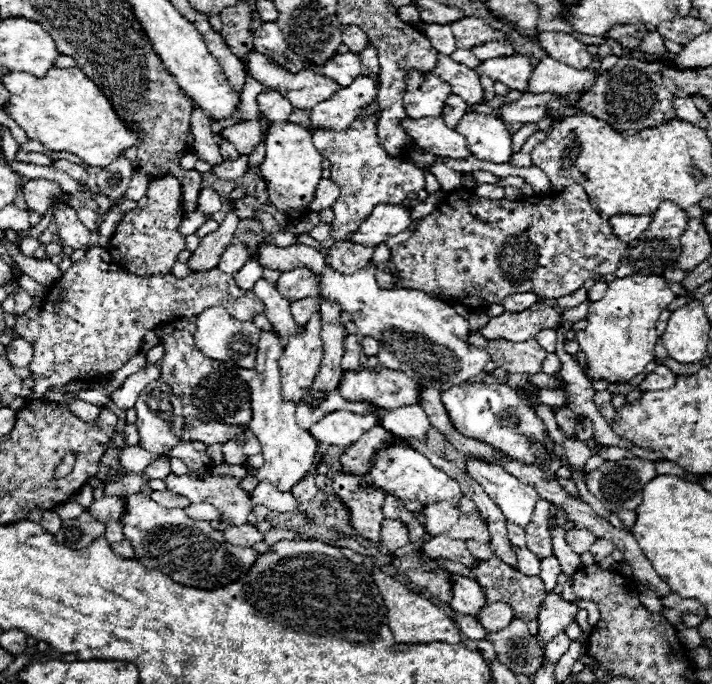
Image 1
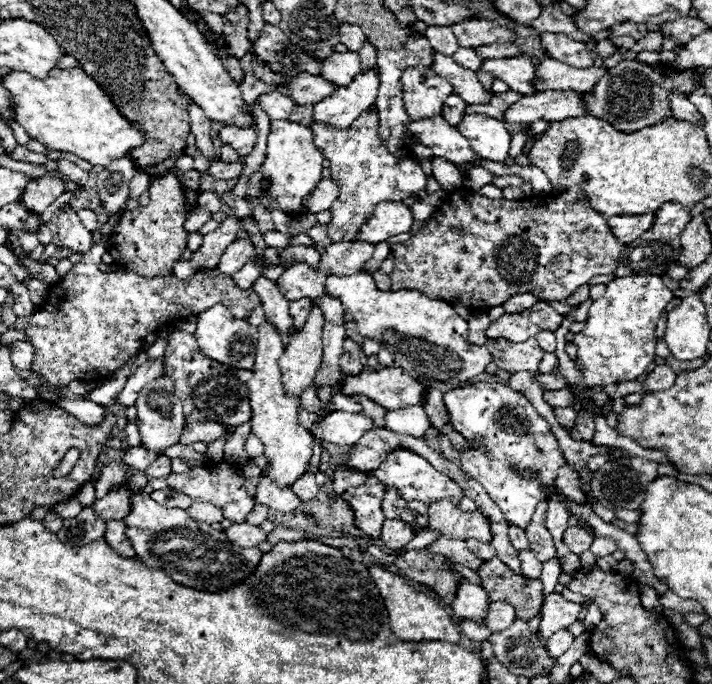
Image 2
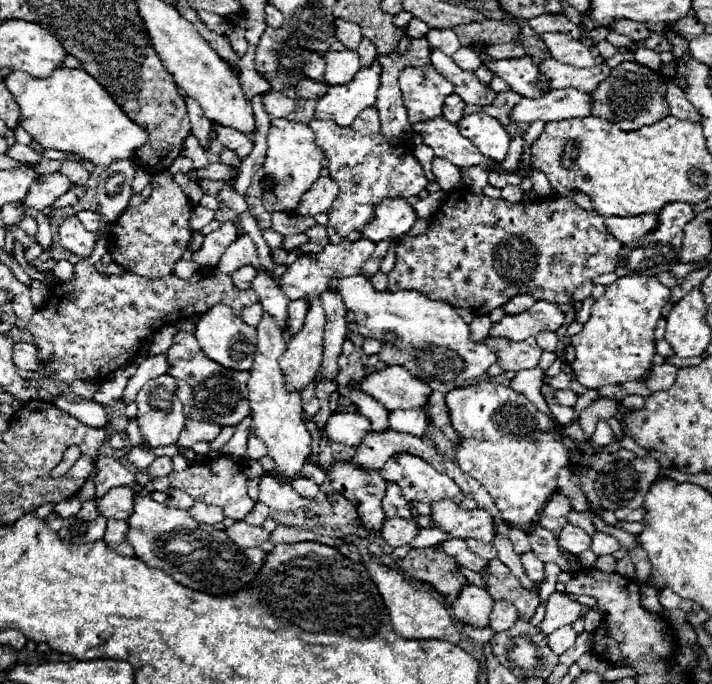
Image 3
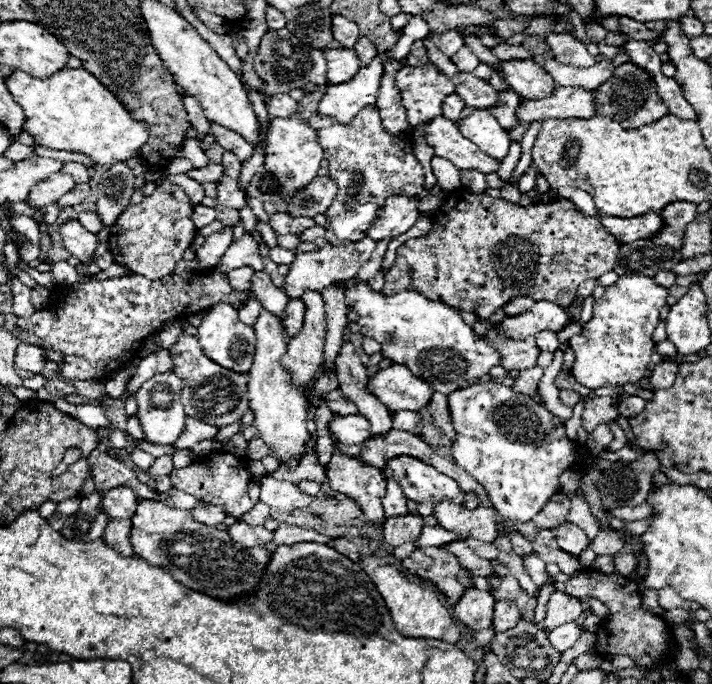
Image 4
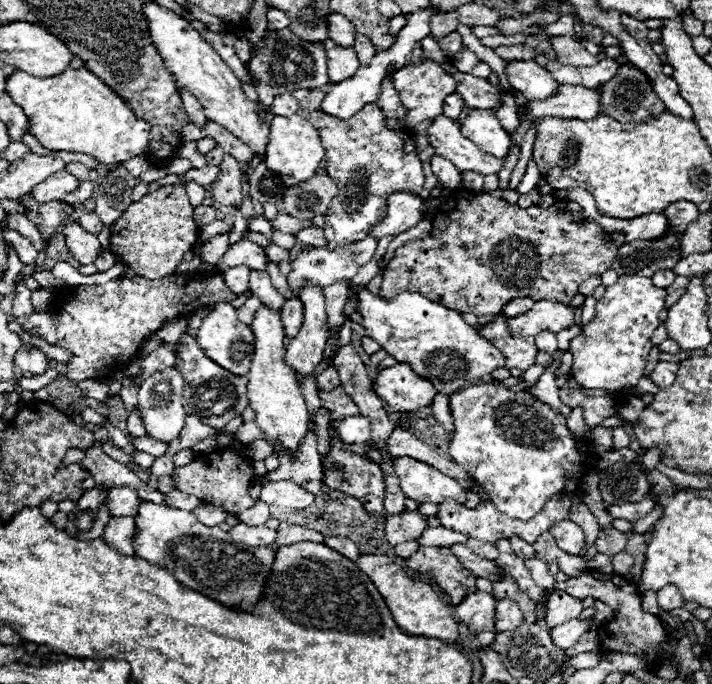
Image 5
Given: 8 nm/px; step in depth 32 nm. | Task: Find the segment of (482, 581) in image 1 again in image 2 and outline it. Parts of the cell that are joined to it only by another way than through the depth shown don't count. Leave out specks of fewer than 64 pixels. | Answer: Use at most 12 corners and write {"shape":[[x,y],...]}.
{"shape":[[498,558],[476,574],[490,602],[514,604],[532,620],[544,602],[540,580],[514,574]]}

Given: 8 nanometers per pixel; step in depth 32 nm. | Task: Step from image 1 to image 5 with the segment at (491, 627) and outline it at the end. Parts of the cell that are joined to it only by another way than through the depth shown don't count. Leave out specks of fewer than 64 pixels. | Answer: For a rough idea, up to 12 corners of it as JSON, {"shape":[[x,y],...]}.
{"shape":[[512,600],[496,602],[496,632],[514,630],[522,612]]}

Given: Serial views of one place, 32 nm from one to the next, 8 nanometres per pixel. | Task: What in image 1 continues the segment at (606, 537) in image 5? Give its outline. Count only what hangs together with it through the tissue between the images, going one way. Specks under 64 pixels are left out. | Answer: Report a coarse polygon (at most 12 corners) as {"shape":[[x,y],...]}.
{"shape":[[606,538],[592,544],[590,554],[596,562],[610,556],[614,544]]}

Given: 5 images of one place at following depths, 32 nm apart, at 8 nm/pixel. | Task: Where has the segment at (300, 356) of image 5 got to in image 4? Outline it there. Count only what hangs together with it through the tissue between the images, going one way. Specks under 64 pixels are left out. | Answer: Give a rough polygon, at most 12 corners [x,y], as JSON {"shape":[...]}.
{"shape":[[306,292],[302,330],[282,366],[296,388],[322,364],[326,312],[320,292]]}

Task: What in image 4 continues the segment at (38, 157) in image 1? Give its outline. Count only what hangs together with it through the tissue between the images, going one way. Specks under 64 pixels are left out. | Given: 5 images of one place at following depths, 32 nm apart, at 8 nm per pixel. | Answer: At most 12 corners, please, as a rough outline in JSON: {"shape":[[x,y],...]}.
{"shape":[[10,144],[4,156],[18,162],[36,156],[30,146]]}

